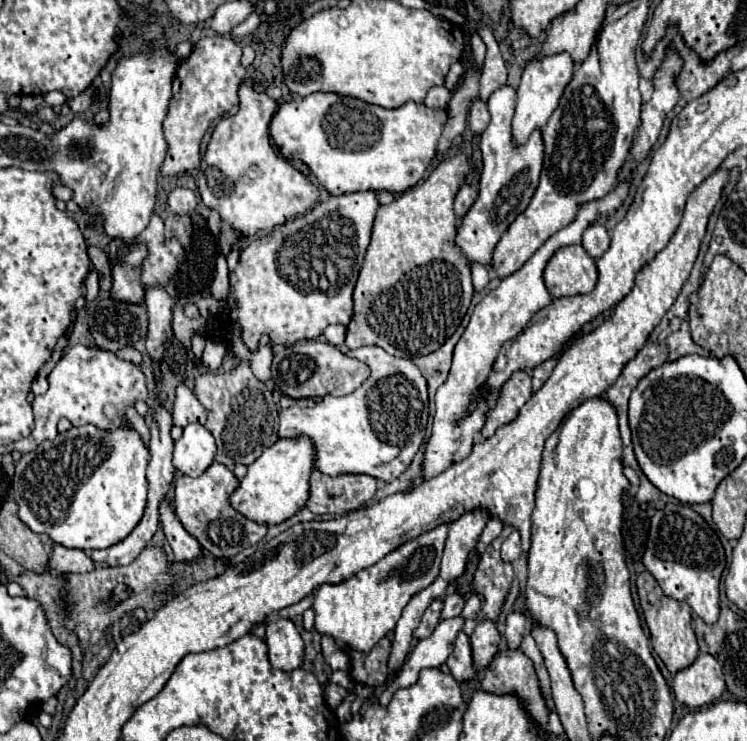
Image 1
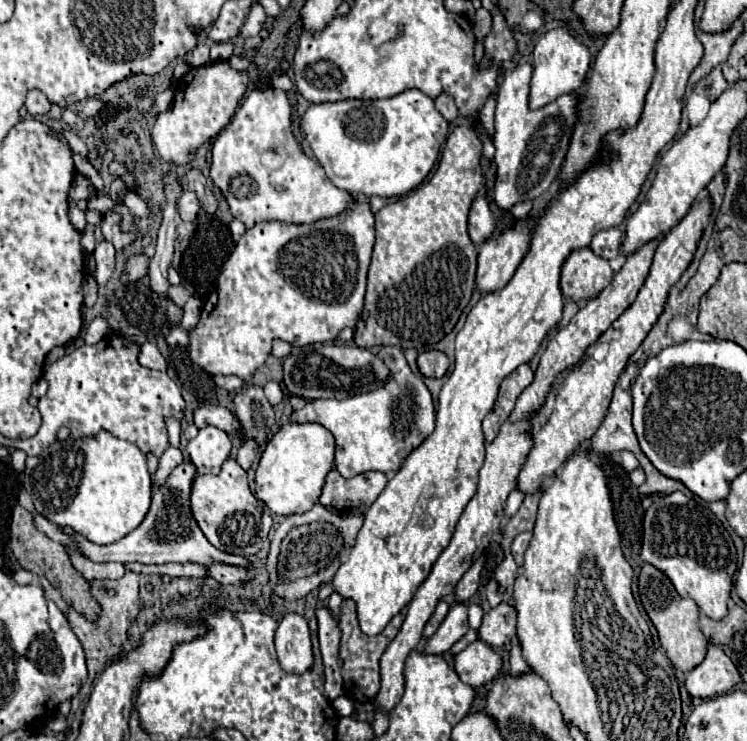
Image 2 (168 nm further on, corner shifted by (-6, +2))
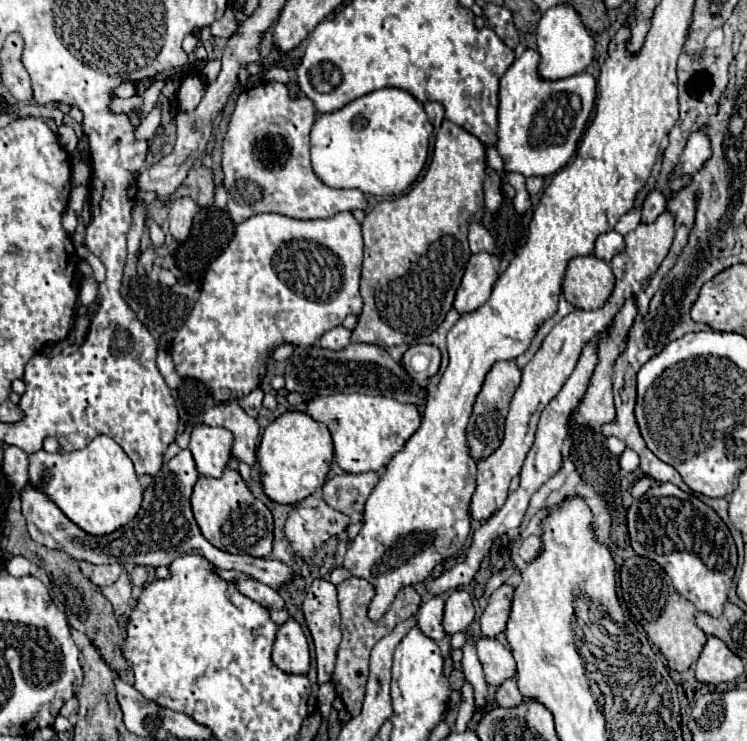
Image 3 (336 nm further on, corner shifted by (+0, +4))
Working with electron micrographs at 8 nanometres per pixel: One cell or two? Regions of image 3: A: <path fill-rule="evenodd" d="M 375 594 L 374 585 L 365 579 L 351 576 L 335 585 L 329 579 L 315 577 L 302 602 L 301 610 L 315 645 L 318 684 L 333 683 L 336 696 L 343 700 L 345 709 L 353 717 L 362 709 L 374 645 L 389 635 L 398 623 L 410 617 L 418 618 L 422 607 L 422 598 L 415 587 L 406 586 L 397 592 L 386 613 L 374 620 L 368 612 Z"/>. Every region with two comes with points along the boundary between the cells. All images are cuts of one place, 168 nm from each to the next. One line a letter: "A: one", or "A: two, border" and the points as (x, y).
A: two, border (336, 585), (341, 640), (336, 651), (335, 666), (329, 679), (330, 681)

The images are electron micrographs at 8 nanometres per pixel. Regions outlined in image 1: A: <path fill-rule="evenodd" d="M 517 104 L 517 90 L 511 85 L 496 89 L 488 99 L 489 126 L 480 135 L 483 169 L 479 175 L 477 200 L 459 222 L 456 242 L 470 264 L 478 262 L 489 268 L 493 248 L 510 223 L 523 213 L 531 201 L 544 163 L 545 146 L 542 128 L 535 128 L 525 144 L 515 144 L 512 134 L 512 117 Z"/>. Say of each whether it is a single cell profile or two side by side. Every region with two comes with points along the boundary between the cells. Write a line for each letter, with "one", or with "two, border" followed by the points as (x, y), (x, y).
A: one

